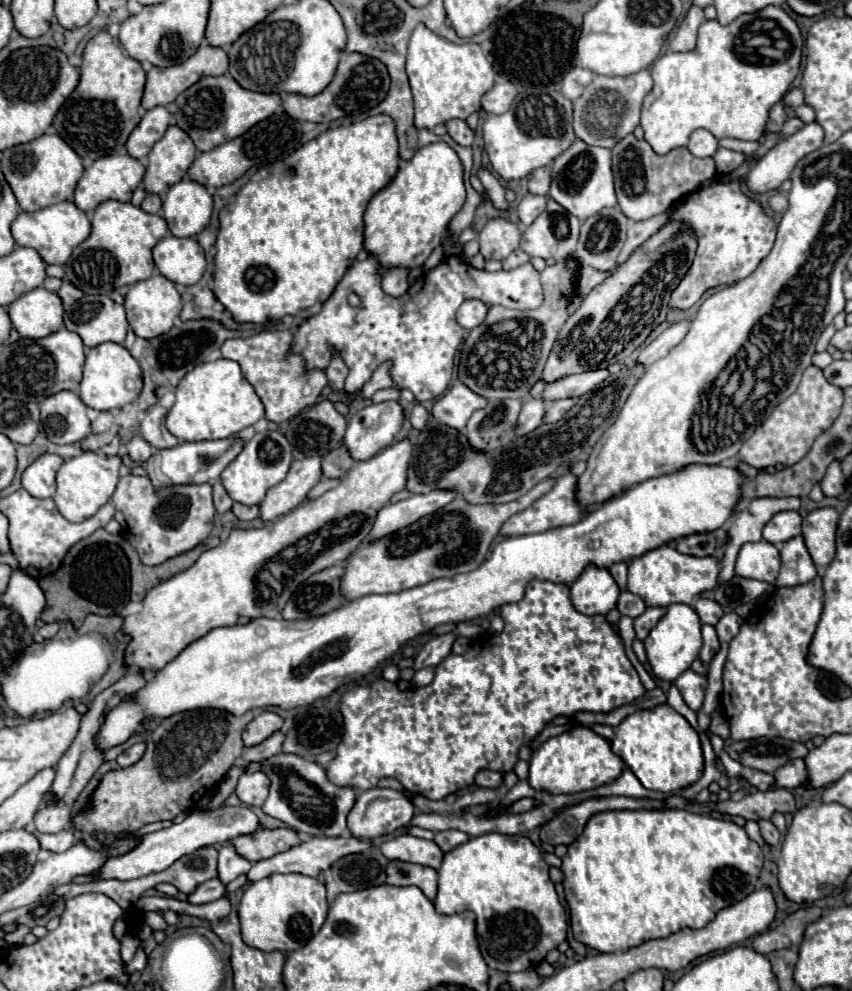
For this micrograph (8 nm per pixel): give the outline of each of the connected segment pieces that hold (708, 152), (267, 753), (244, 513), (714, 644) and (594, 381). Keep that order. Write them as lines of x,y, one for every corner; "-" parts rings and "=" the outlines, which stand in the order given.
697,129
687,143
687,149
695,155
695,157
711,157
717,151
717,139
705,131
705,129
=
277,731
269,739
265,739
263,743
259,743
255,747
245,747
243,759
245,761
263,761
263,759
269,759
269,757
281,753
281,743
283,741
285,741
285,733
=
233,503
233,509
231,509
231,511
233,511
235,517
241,519
241,521
253,521
253,519
259,517
259,507
257,507
257,505
247,507
247,505
241,505
241,503
=
703,625
701,633
703,633
703,647
701,647
699,659
707,665
713,659
713,655
717,653
717,649
719,649
719,639
717,639
717,633
715,633
713,625
=
597,369
597,371
587,371
579,375
567,375
555,383
545,385
543,399
563,399
563,397
581,397
593,387
597,387
601,381
609,377
607,369

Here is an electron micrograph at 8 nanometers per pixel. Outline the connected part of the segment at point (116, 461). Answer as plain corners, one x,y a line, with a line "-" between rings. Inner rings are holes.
83,451
77,457
67,459
61,469
57,471
57,491
53,495
53,501
59,509
59,513
73,523
79,523
99,511
101,505
105,505
111,495
117,489
119,483
119,467
121,467
121,457
113,455
99,455
93,451

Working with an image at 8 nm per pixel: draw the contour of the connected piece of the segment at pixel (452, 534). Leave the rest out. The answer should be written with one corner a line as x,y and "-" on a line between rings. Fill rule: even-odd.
545,479
521,499
503,505
469,505
457,495
453,503
445,505
433,515
419,519
409,529
405,527
375,543
361,543
357,553
347,563
347,571
341,581
343,595
347,599
355,599
371,593
397,593
425,585
439,577
453,577
475,571
487,559
489,547
499,535
503,523
511,515
535,503
553,487
553,483
553,479

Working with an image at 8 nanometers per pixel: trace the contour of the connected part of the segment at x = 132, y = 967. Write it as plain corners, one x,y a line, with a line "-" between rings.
141,947
137,948
134,958
126,963
126,972
132,974
136,971
142,972
147,964
147,955

